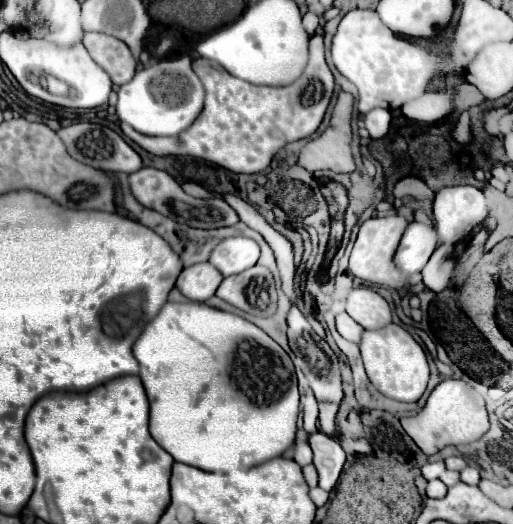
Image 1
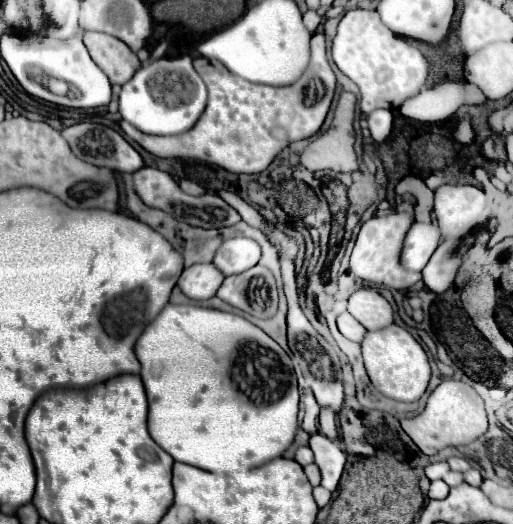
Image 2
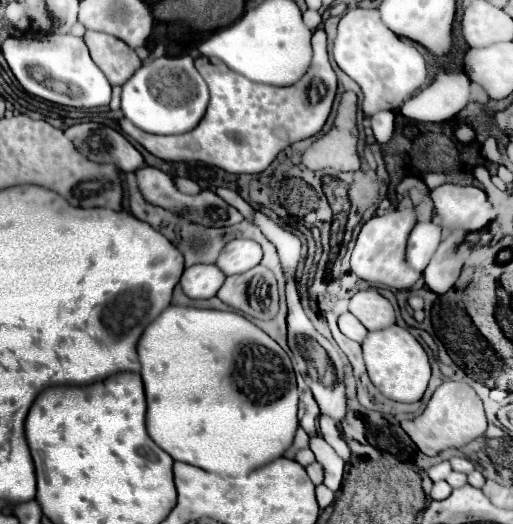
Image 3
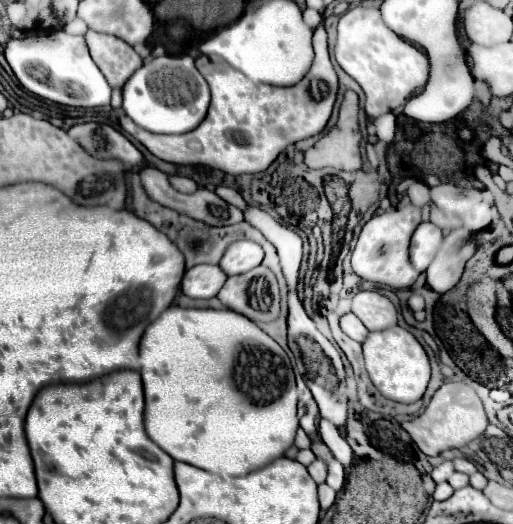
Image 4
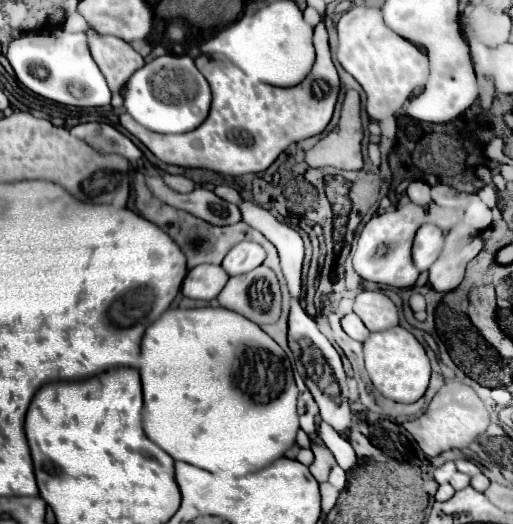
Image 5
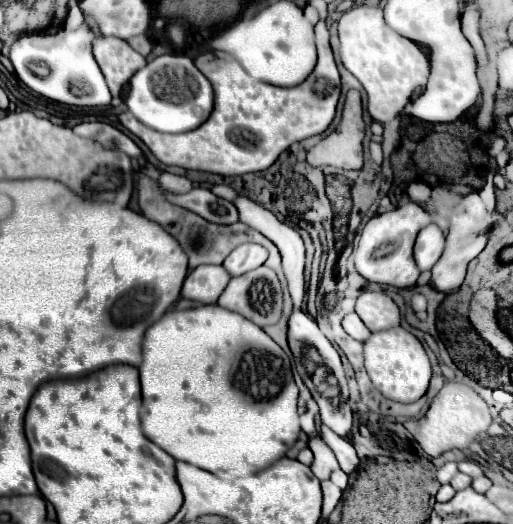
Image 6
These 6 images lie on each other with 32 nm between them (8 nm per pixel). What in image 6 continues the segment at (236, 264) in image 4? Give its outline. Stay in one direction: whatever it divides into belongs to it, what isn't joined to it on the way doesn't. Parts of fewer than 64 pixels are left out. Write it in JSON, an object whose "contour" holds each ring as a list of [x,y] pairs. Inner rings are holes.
{"contour":[[[246,242],[246,244],[240,244],[238,248],[234,248],[222,266],[230,272],[230,276],[242,276],[248,270],[262,266],[266,262],[266,258],[268,258],[268,250],[264,246]]]}

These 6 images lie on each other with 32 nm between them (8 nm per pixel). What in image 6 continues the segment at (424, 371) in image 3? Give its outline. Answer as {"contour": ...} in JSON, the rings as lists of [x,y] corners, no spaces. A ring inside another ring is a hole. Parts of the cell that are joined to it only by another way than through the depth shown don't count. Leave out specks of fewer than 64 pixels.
{"contour":[[[390,328],[372,334],[364,342],[364,356],[366,356],[366,372],[382,396],[388,396],[394,402],[416,402],[426,394],[432,376],[430,360],[420,340],[408,330]]]}

